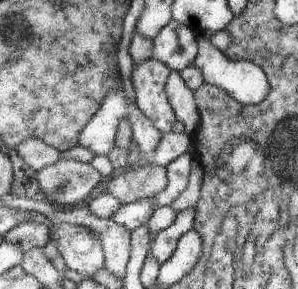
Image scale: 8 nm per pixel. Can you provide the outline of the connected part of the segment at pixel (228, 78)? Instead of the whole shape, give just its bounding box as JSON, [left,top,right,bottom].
[194,30,271,105]

